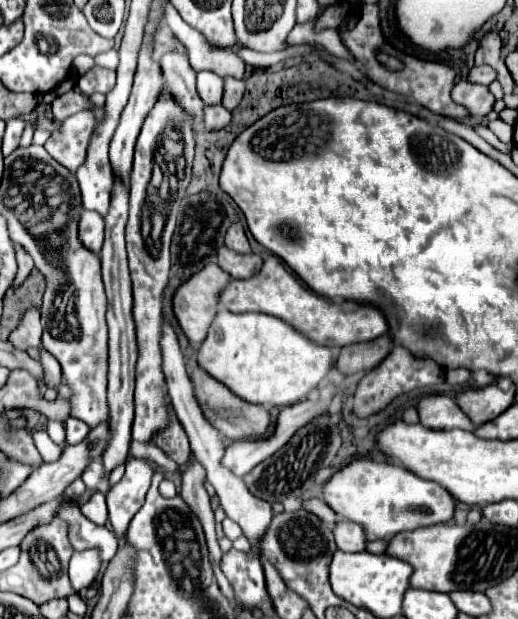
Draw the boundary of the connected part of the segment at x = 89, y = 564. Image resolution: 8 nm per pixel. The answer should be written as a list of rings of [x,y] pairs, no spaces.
[[[97,549],[73,553],[71,563],[69,563],[69,579],[71,579],[73,589],[81,591],[89,587],[99,575],[99,567],[101,567],[101,557]]]

